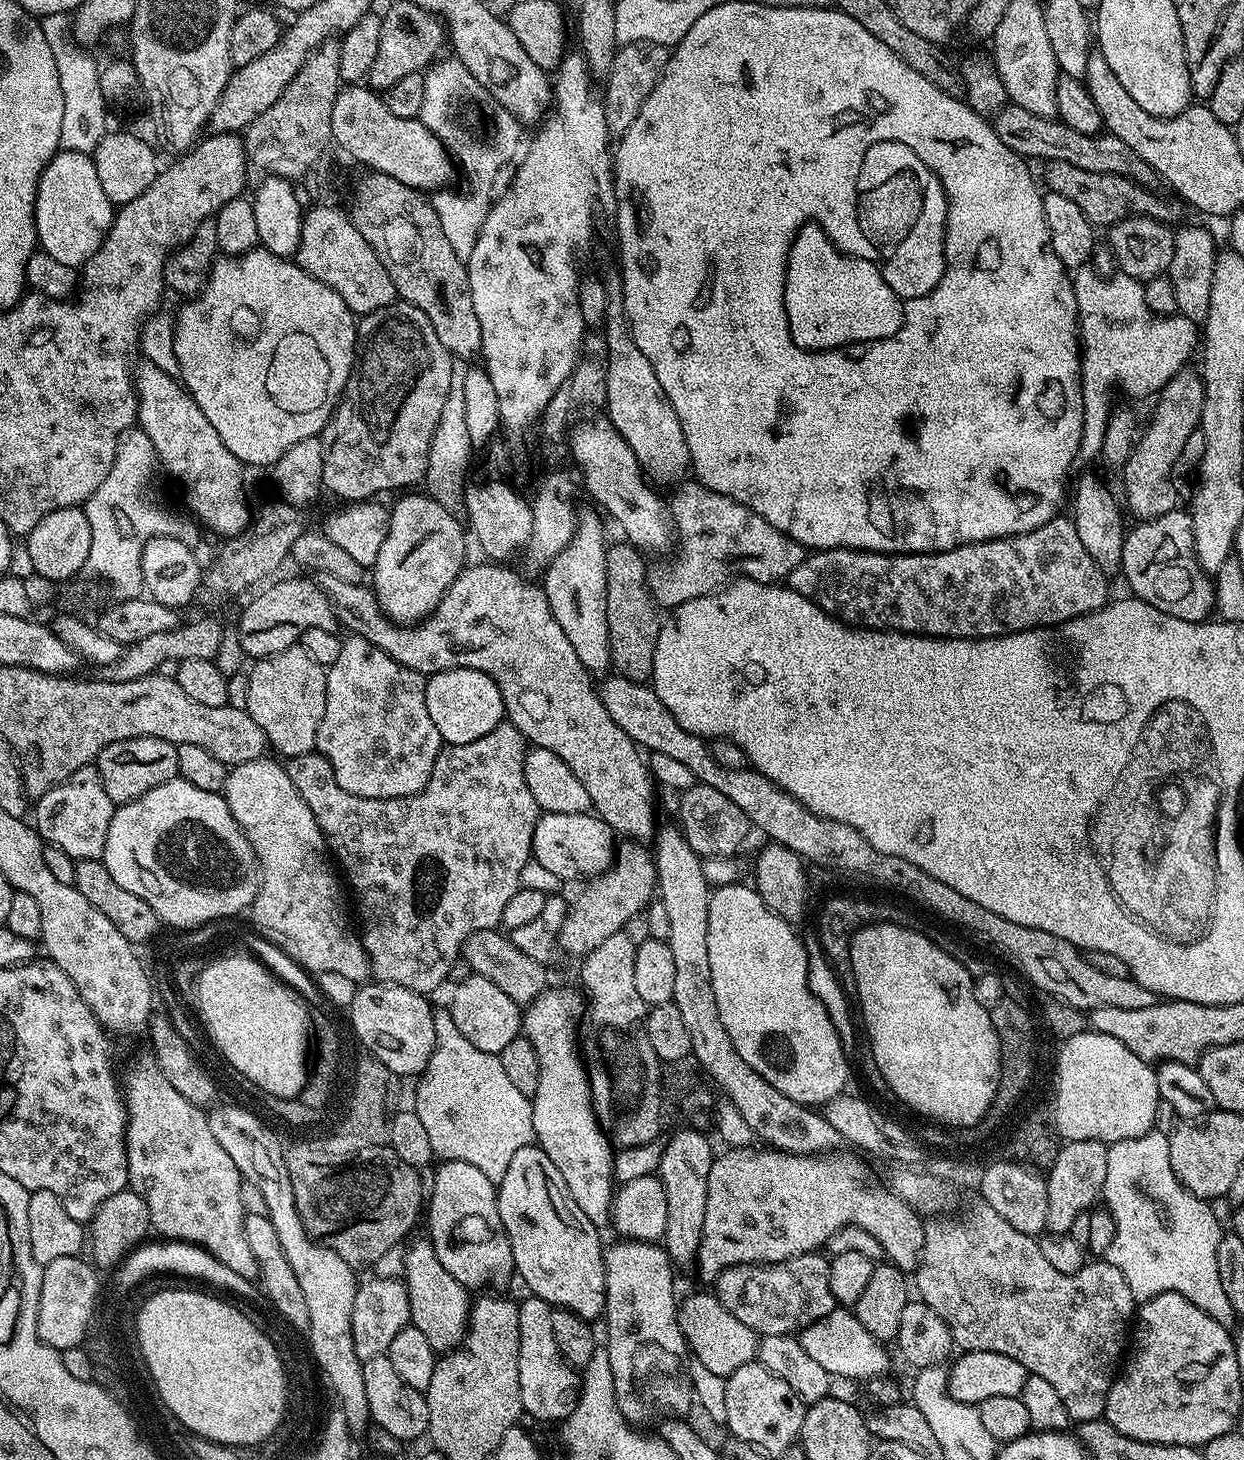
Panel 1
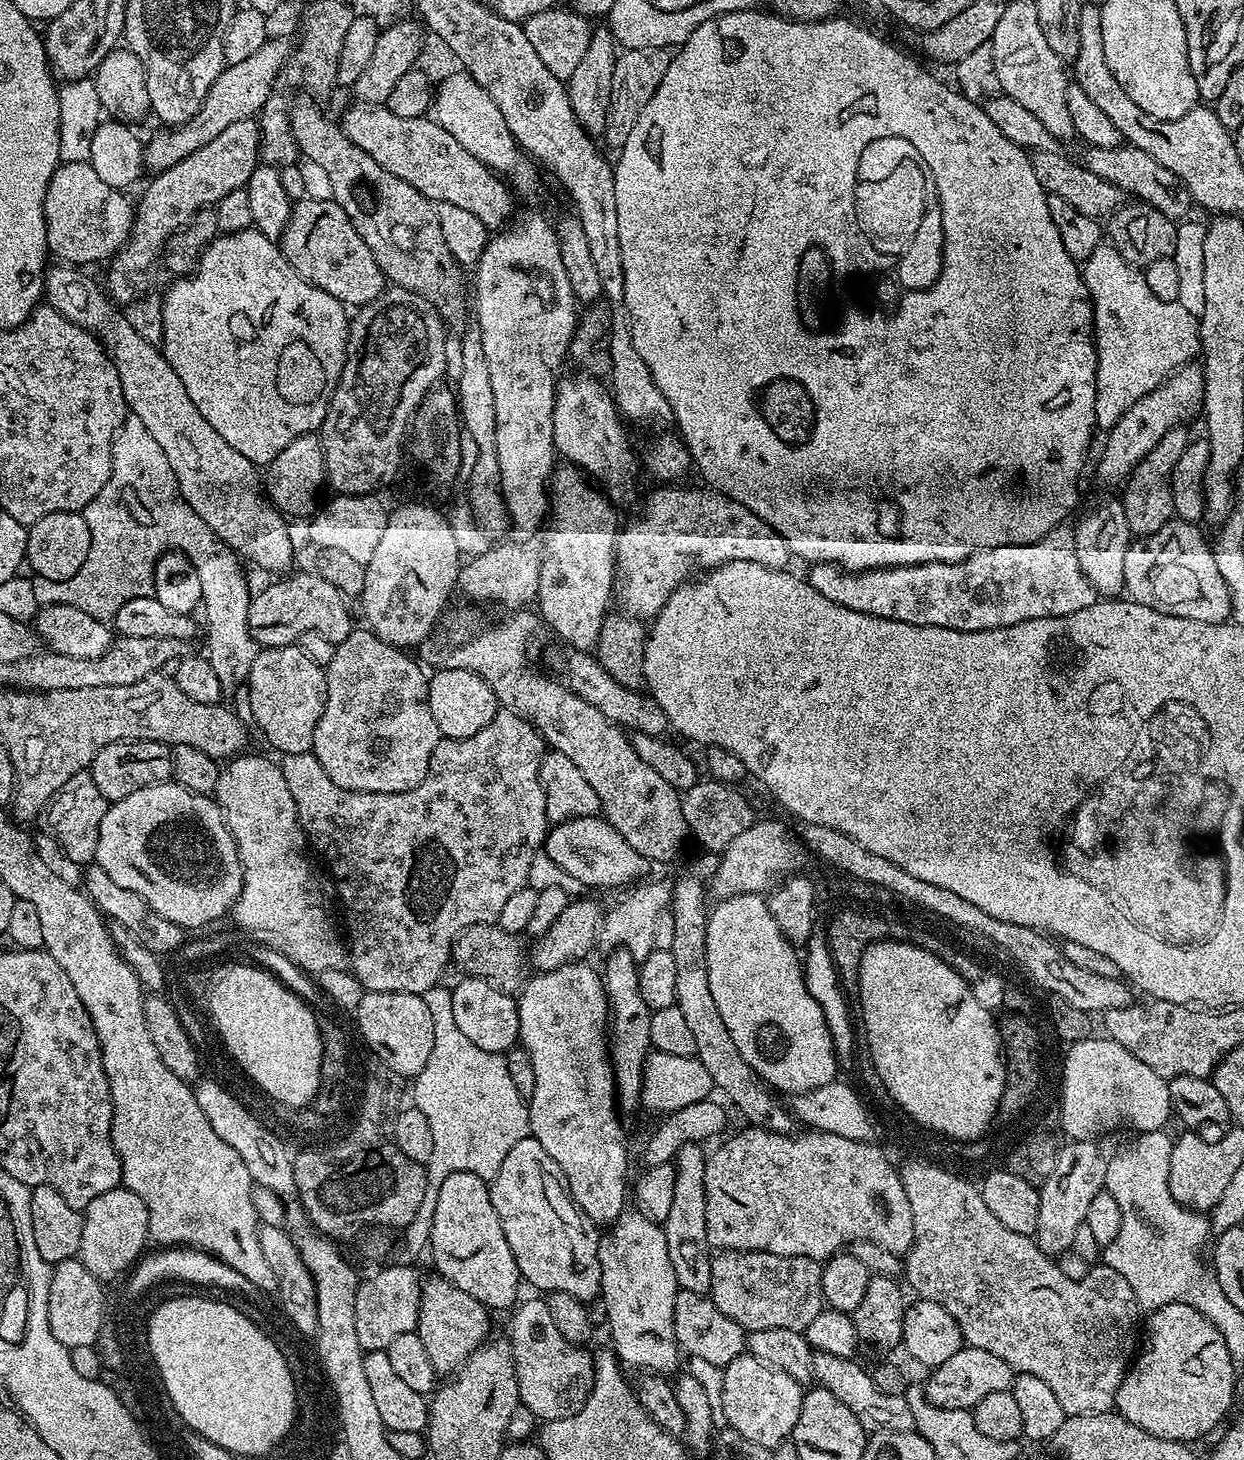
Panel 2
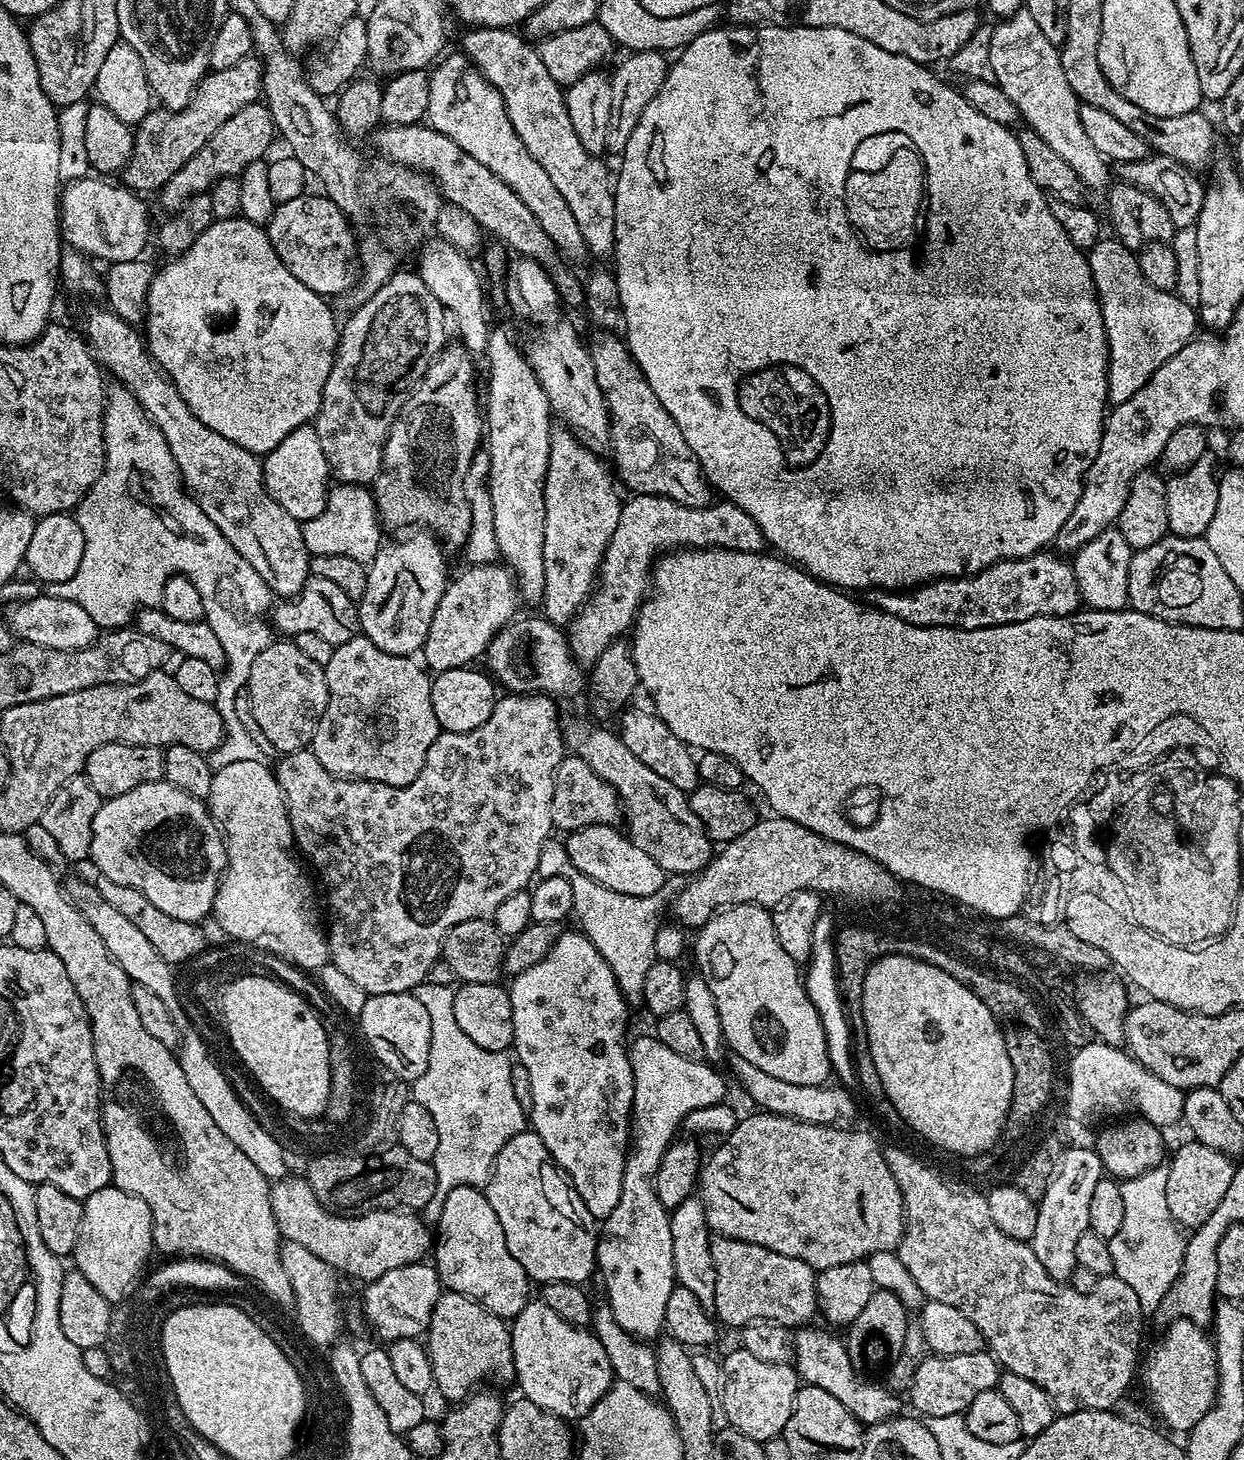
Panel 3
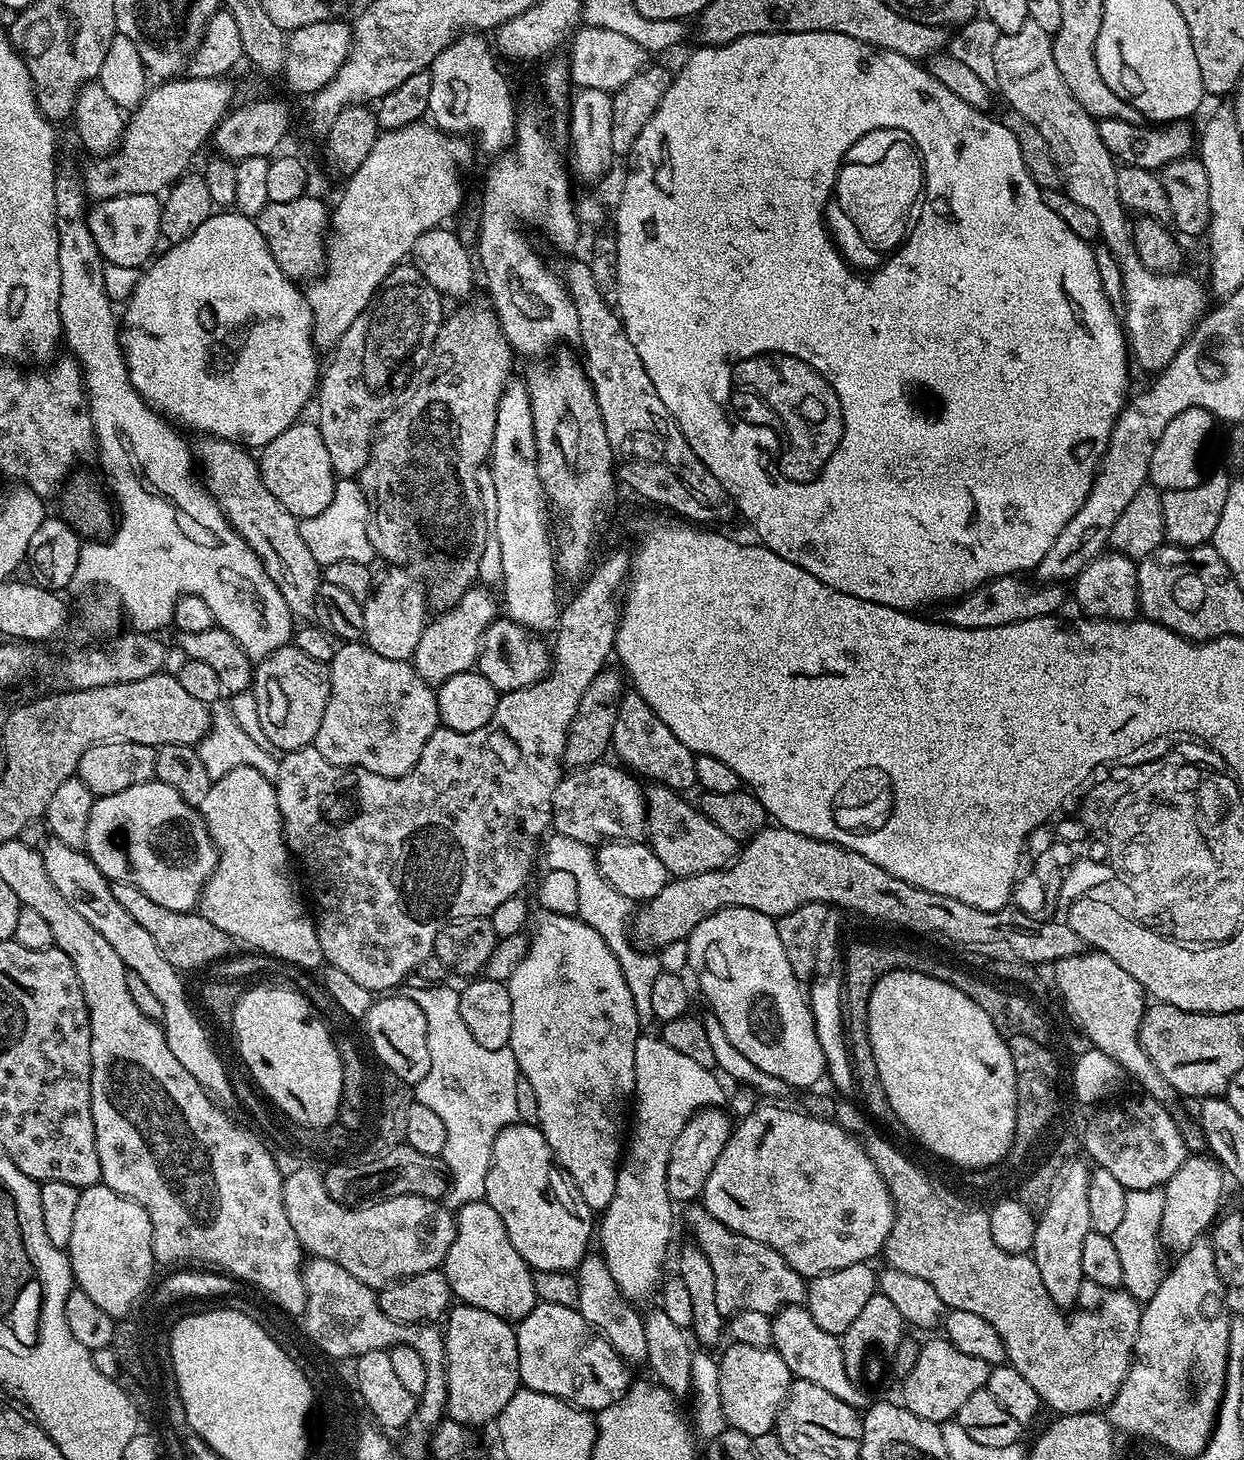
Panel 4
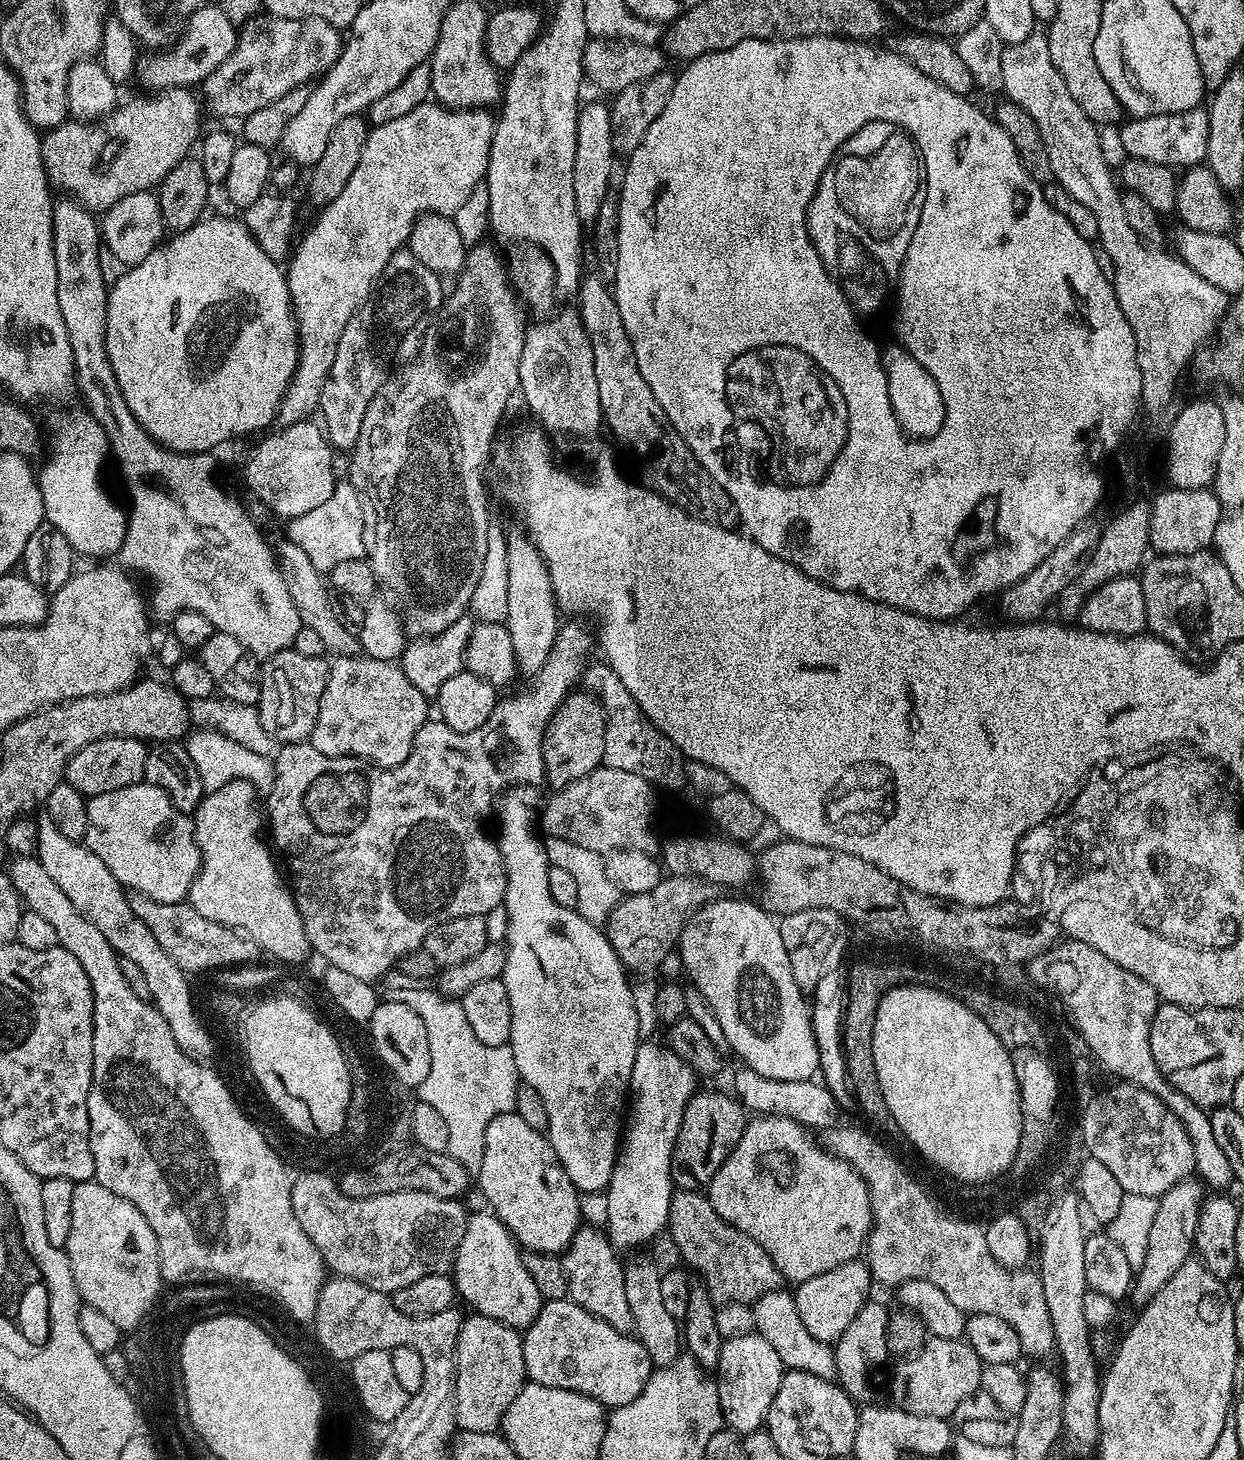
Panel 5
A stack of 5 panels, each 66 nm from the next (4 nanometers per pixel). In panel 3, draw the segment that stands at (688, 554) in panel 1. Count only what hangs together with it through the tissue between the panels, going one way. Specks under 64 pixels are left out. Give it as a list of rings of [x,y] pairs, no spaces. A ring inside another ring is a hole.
[[[636,494],[631,498],[633,500],[625,499],[620,505],[618,526],[614,526],[614,534],[610,534],[610,542],[604,551],[598,583],[566,632],[573,656],[584,666],[595,664],[598,654],[602,654],[606,646],[621,639],[633,627],[640,606],[650,592],[654,561],[661,554],[681,546],[729,548],[739,552],[763,552],[766,548],[758,522],[736,504],[713,502],[705,508],[695,508],[682,506],[665,496]]]

